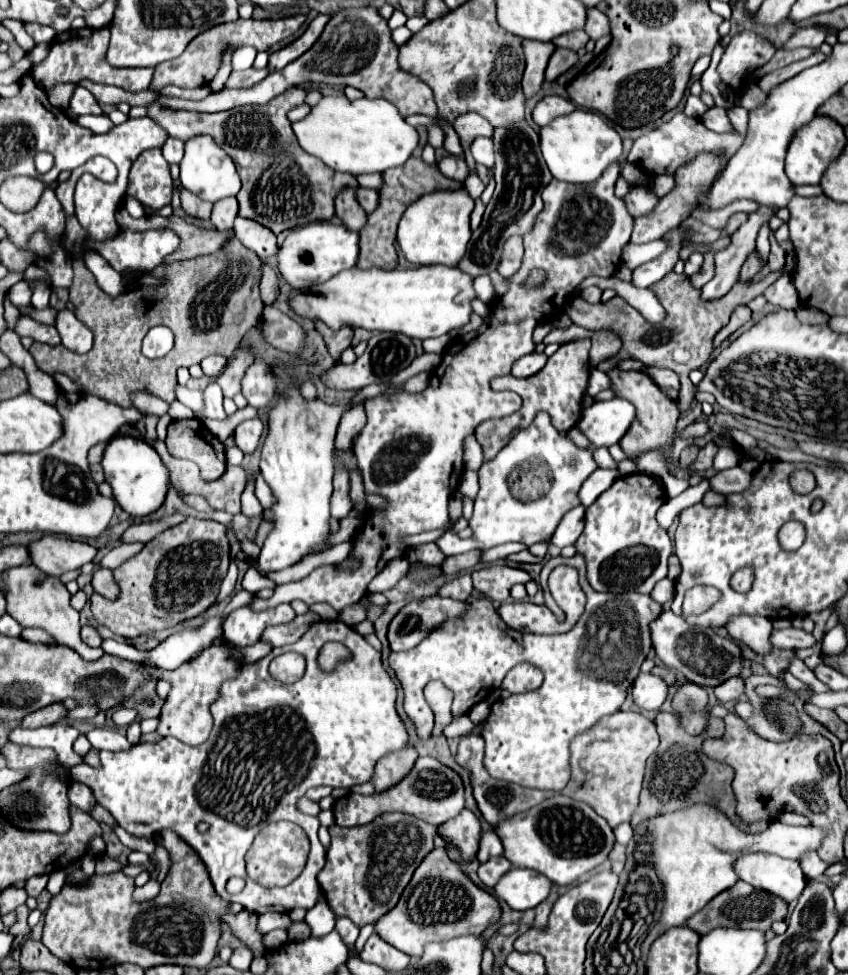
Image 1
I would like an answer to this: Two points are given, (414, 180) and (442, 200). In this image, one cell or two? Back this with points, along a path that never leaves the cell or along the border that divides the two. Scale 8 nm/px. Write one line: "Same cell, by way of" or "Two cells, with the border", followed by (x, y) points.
Two cells, with the border (398, 247), (397, 230), (400, 219), (404, 211), (414, 201), (420, 200), (424, 195), (434, 191), (460, 190), (463, 186)

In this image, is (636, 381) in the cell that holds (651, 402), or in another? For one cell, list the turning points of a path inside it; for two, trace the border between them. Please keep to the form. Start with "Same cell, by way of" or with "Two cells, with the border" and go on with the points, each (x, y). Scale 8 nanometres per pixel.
Same cell, by way of (641, 391)

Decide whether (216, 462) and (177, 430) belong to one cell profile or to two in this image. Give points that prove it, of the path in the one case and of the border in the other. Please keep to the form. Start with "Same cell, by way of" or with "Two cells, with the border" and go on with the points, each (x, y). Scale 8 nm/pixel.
Same cell, by way of (179, 441)

